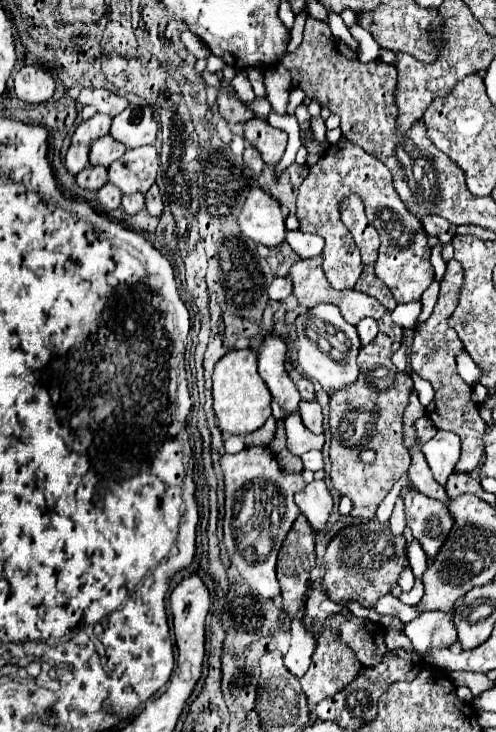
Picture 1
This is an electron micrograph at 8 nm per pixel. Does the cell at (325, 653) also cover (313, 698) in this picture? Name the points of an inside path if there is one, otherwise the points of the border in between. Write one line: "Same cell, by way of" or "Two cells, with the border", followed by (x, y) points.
Same cell, by way of (318, 674)

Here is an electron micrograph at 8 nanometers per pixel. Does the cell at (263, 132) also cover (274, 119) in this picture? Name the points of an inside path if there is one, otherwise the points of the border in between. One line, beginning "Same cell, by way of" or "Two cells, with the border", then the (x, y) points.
Two cells, with the border (266, 120), (270, 126), (279, 128), (288, 135), (284, 155), (275, 165)

